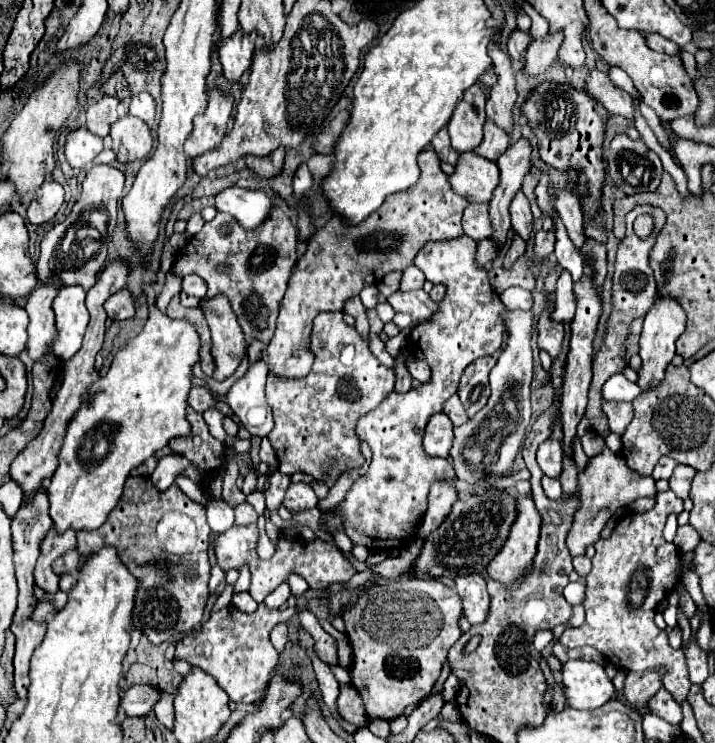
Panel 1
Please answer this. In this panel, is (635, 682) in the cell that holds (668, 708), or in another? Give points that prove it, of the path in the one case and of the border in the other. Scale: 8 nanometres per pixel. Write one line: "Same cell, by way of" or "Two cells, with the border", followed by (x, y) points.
Two cells, with the border (649, 712), (647, 708), (648, 701), (663, 686)

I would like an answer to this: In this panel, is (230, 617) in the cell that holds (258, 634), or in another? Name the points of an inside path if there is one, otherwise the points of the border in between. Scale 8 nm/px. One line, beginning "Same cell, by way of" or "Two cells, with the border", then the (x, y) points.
Same cell, by way of (241, 630)

